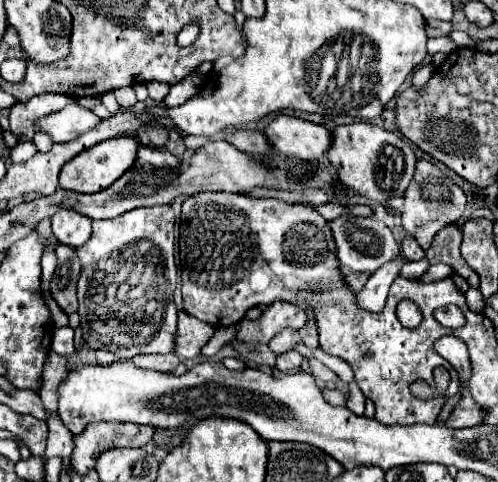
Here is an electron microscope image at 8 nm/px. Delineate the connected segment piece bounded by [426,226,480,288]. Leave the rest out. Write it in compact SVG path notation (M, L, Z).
M446 226L442 228L432 246L428 248L426 252L426 258L430 264L438 264L438 262L444 262L452 268L456 268L456 272L472 286L472 288L478 288L480 286L480 278L478 274L464 262L464 258L460 256L460 242L462 242L462 232L456 228L456 226Z

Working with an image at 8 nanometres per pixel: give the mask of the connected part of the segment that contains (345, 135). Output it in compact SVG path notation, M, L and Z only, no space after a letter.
M366 122L336 126L332 130L328 160L344 186L378 204L386 204L392 196L402 196L408 188L408 182L412 180L416 166L414 150L404 138Z

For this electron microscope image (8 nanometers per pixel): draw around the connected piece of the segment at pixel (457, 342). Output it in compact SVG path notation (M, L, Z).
M444 336L442 340L438 340L434 344L434 350L454 366L454 370L458 372L462 382L468 382L468 378L472 374L472 364L470 364L468 348L466 348L466 344L460 338Z

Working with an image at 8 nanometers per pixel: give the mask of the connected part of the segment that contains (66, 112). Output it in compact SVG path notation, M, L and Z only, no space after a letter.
M72 102L60 112L54 112L42 120L36 122L36 130L48 132L54 142L68 142L72 138L78 138L80 134L96 128L102 120L88 108L82 108L80 104Z

